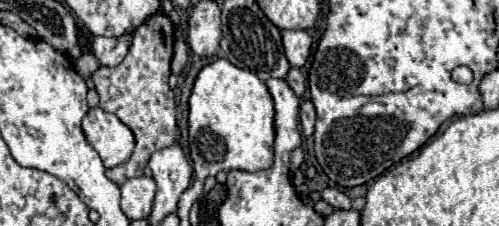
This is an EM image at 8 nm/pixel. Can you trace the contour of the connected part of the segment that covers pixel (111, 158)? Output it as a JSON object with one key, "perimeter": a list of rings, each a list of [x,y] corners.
{"perimeter":[[[90,108],[82,120],[82,130],[106,168],[124,164],[134,150],[132,130],[114,114]]]}

